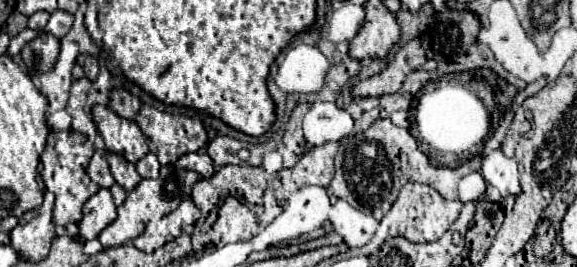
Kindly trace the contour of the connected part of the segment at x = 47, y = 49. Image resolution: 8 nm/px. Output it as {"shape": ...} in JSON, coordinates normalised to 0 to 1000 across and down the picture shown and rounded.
{"shape":[[[73,120],[66,142],[38,172],[35,210],[49,277],[76,277],[94,255],[101,195],[104,150],[87,120]]]}

